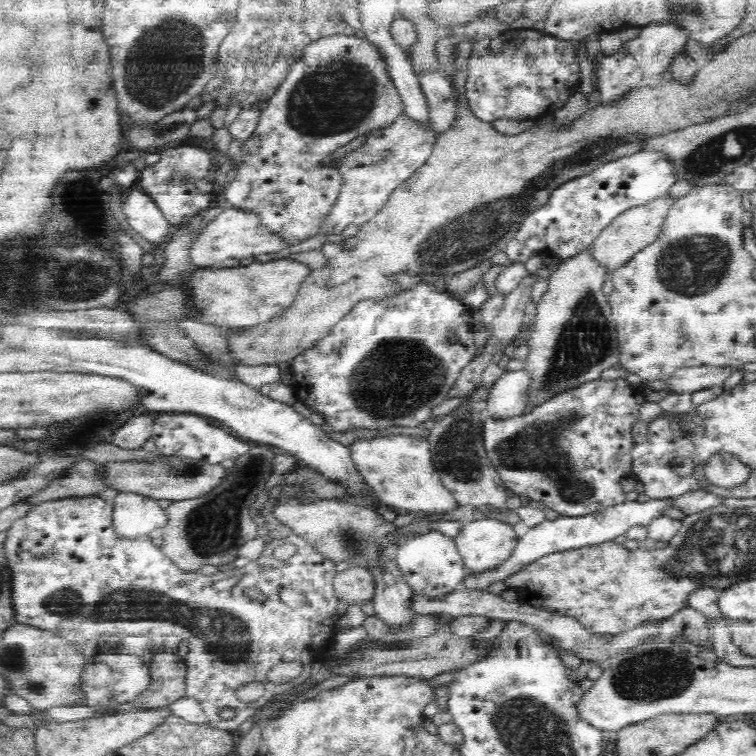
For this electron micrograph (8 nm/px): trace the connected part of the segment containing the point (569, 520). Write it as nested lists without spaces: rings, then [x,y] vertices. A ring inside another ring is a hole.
[[[651,499],[645,503],[640,501],[626,501],[622,504],[615,504],[600,510],[594,510],[590,514],[582,516],[566,516],[560,515],[554,520],[545,520],[536,526],[530,527],[530,530],[523,536],[520,536],[515,547],[512,558],[508,559],[506,563],[499,566],[498,570],[494,572],[487,572],[486,576],[482,577],[466,577],[463,586],[470,588],[487,588],[491,583],[501,581],[502,578],[509,577],[514,570],[518,570],[518,566],[524,566],[534,559],[541,558],[546,554],[554,551],[562,551],[572,549],[575,547],[593,546],[602,542],[607,542],[625,535],[625,532],[634,526],[634,524],[647,525],[652,518],[660,515],[662,508],[670,507],[670,499],[656,500]]]

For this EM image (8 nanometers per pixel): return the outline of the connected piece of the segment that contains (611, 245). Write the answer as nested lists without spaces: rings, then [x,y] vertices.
[[[666,194],[666,196],[656,198],[656,200],[648,202],[648,204],[634,206],[622,212],[622,214],[610,221],[610,224],[602,230],[598,238],[593,242],[593,253],[609,267],[609,270],[614,270],[614,266],[620,266],[632,254],[636,254],[642,247],[648,246],[650,242],[654,242],[658,238],[663,222],[677,200],[677,195]]]

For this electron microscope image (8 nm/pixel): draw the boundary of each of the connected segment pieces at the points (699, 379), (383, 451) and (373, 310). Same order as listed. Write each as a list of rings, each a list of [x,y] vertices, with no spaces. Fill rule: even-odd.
[[[711,364],[682,367],[668,378],[668,388],[676,393],[692,393],[710,386],[722,385],[735,370],[733,366],[712,366]]]
[[[391,435],[358,440],[349,450],[356,460],[358,473],[364,477],[372,496],[381,506],[394,507],[400,512],[424,514],[450,514],[460,505],[458,499],[445,487],[433,468],[431,446],[422,437]]]
[[[432,284],[416,285],[414,289],[408,293],[402,293],[400,297],[394,297],[388,301],[374,301],[372,299],[364,299],[354,305],[352,310],[324,337],[317,340],[314,346],[303,350],[302,354],[290,360],[290,373],[292,375],[292,387],[294,388],[298,401],[308,407],[308,409],[318,413],[324,417],[325,424],[328,424],[332,430],[338,433],[346,433],[352,428],[356,430],[384,430],[390,427],[420,427],[428,420],[434,419],[432,412],[444,400],[450,398],[450,391],[455,382],[458,380],[462,369],[473,361],[476,357],[474,348],[472,318],[473,309],[468,308],[450,296],[448,293],[438,292]],[[447,333],[456,333],[459,337],[456,343],[447,343],[445,335]]]

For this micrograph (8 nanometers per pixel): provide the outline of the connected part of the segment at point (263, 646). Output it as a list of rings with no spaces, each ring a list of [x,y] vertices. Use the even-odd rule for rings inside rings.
[[[86,496],[81,498],[66,497],[65,499],[53,500],[45,502],[30,509],[22,518],[17,518],[12,526],[6,531],[6,553],[8,553],[8,564],[13,572],[13,603],[14,610],[16,610],[15,619],[17,622],[30,623],[32,626],[40,626],[46,630],[54,631],[54,634],[60,636],[60,638],[68,638],[69,641],[75,640],[90,640],[90,638],[98,638],[104,634],[110,634],[110,636],[124,636],[124,634],[146,634],[148,638],[156,638],[158,634],[175,634],[182,639],[187,638],[190,642],[190,654],[186,659],[187,661],[187,675],[186,682],[184,684],[185,694],[184,697],[190,700],[194,700],[202,707],[204,714],[209,718],[212,725],[217,728],[230,731],[236,729],[244,722],[249,716],[256,712],[256,709],[262,707],[266,702],[272,700],[272,698],[280,695],[285,691],[290,691],[294,686],[304,682],[312,672],[312,664],[317,660],[322,659],[327,655],[327,651],[330,648],[330,641],[334,638],[334,635],[340,631],[340,627],[336,624],[341,615],[336,611],[338,608],[339,598],[335,595],[335,588],[333,587],[334,577],[338,574],[336,563],[328,560],[319,554],[314,546],[311,546],[302,536],[292,536],[292,544],[298,548],[298,552],[294,554],[286,562],[278,562],[273,558],[273,553],[280,544],[280,539],[267,539],[265,549],[258,559],[241,562],[237,567],[233,569],[225,570],[227,578],[236,578],[236,584],[230,588],[230,590],[220,592],[212,588],[214,581],[213,575],[200,574],[200,570],[182,570],[172,559],[168,558],[162,551],[162,548],[154,546],[152,542],[152,536],[154,532],[148,532],[148,534],[140,534],[140,536],[134,536],[132,540],[128,539],[125,535],[117,533],[117,527],[114,524],[113,519],[113,505],[108,504],[98,496]],[[54,547],[58,550],[56,557],[50,557],[46,560],[34,560],[34,557],[30,556],[34,550],[46,550],[46,548]],[[248,588],[258,588],[262,592],[264,598],[249,598],[244,594]],[[299,661],[302,664],[306,664],[306,676],[298,676],[295,679],[291,679],[289,682],[281,684],[275,684],[268,681],[266,674],[268,670],[272,668],[278,662]],[[260,683],[264,685],[266,692],[259,700],[254,702],[242,702],[238,699],[236,692],[243,686],[249,684]],[[224,710],[234,710],[234,716],[228,720],[220,717],[220,714]]]

